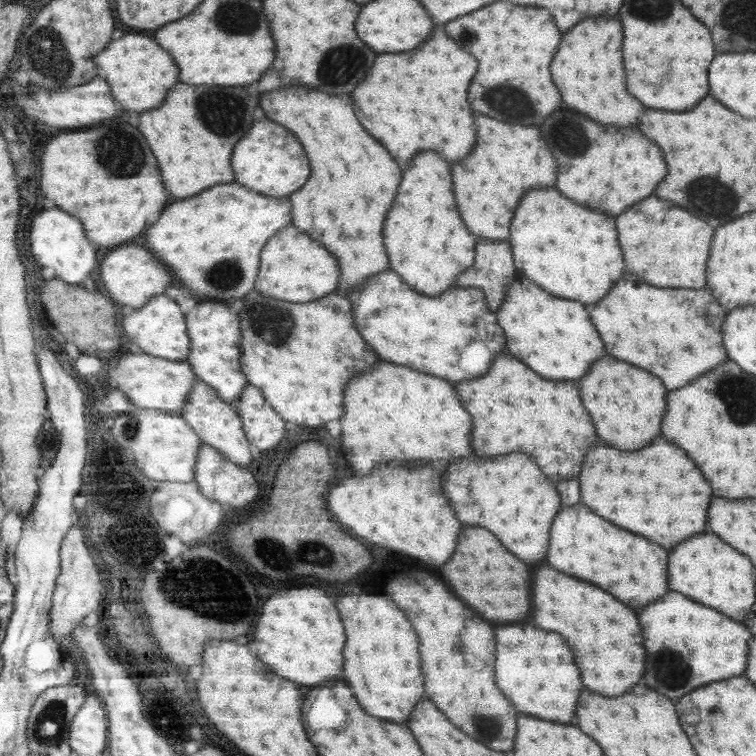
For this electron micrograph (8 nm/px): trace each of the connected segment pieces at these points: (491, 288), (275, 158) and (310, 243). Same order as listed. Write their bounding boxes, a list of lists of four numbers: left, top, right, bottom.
[[455,239,518,313],[234,120,310,198],[256,224,340,304]]

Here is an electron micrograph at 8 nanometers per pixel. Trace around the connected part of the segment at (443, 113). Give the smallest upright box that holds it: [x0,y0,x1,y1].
[352,28,478,168]

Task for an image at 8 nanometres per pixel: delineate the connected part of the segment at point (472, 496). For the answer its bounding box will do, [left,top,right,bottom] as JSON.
[444,452,562,564]

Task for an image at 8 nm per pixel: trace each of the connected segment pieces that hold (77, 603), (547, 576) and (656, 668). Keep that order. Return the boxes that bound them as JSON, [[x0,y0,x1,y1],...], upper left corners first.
[[51,526,104,645],[534,564,646,698],[638,592,752,700]]

